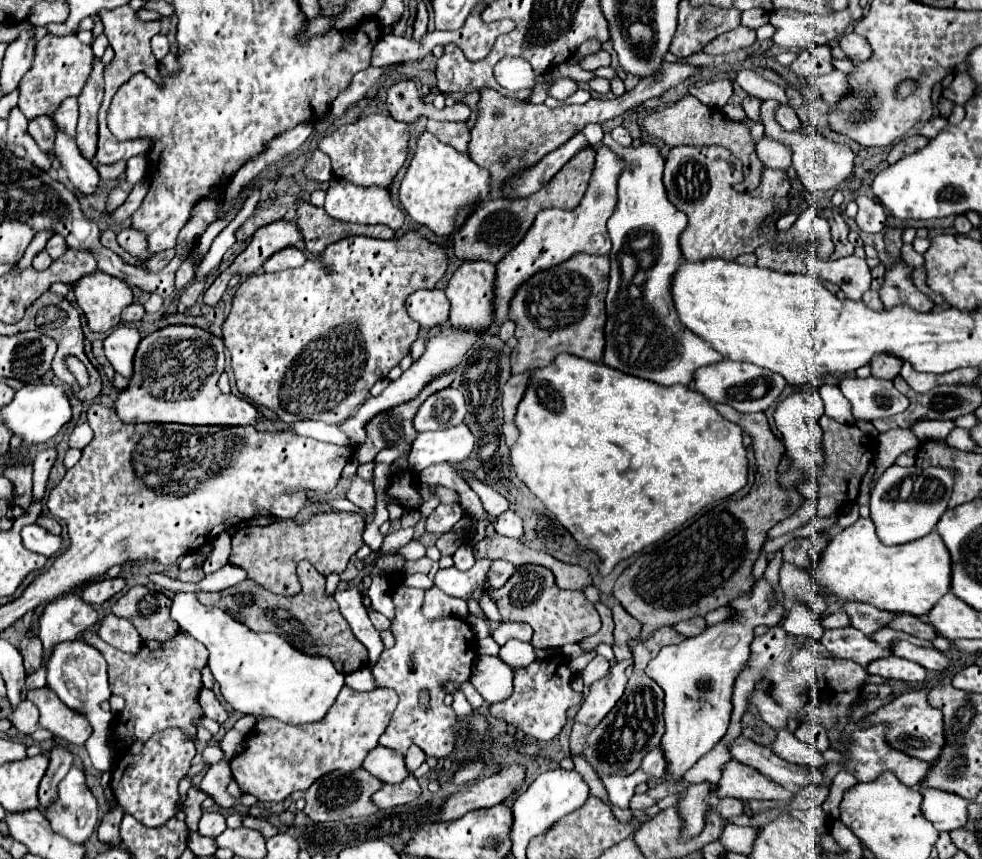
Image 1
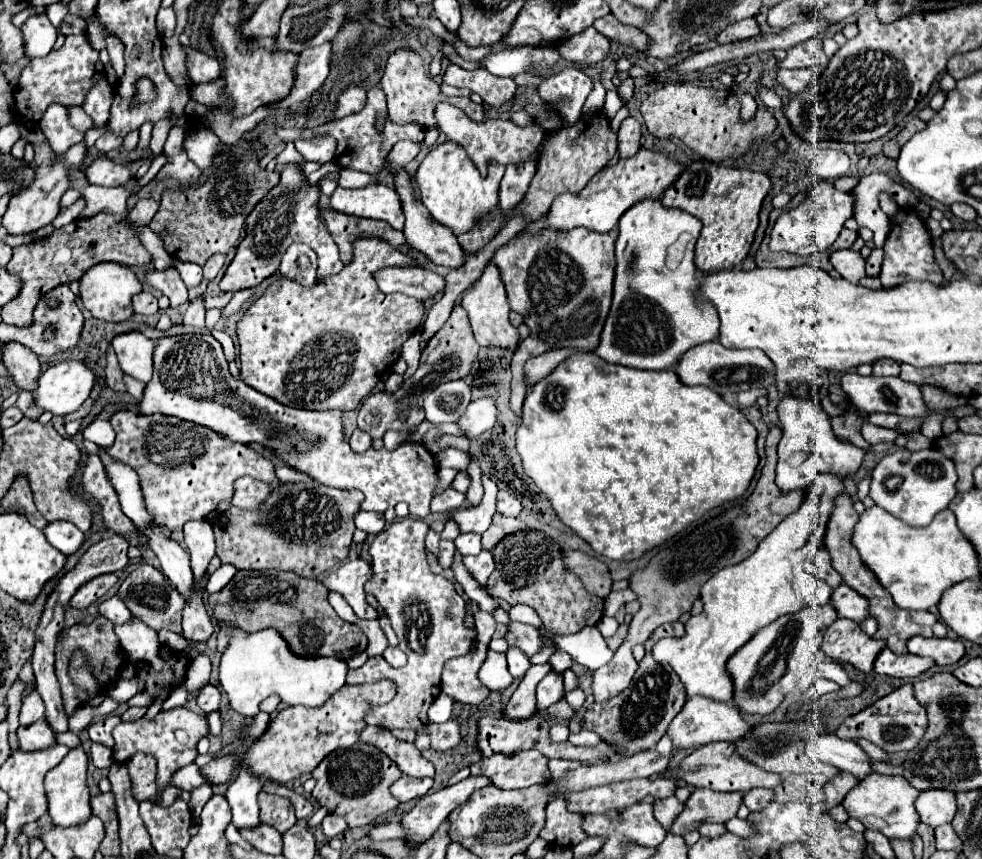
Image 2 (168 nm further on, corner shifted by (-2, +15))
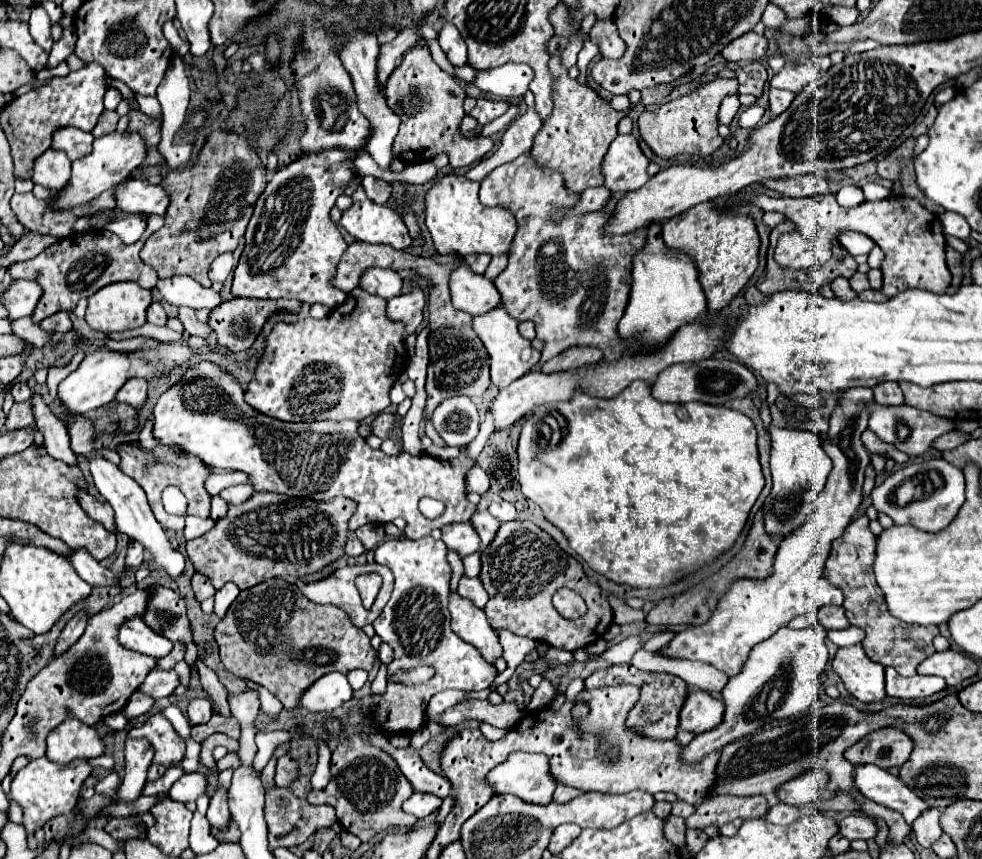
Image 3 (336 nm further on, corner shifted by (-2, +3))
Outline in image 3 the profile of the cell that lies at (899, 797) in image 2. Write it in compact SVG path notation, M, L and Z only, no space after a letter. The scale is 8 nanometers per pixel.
M850 815L850 817L844 817L840 819L838 823L840 827L840 833L846 837L846 839L874 839L878 835L878 825L876 825L876 819L870 817L870 815Z

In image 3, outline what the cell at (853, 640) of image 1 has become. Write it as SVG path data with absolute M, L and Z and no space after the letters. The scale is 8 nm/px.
M862 645L840 647L832 659L834 673L840 675L844 687L862 703L880 701L884 691L884 667L874 663L862 649Z

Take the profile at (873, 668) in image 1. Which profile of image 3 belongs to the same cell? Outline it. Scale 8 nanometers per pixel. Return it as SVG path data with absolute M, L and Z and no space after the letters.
M886 667L886 693L890 697L922 699L942 691L944 687L946 687L946 681L942 677L930 677L930 675L902 677L896 673L896 669Z

